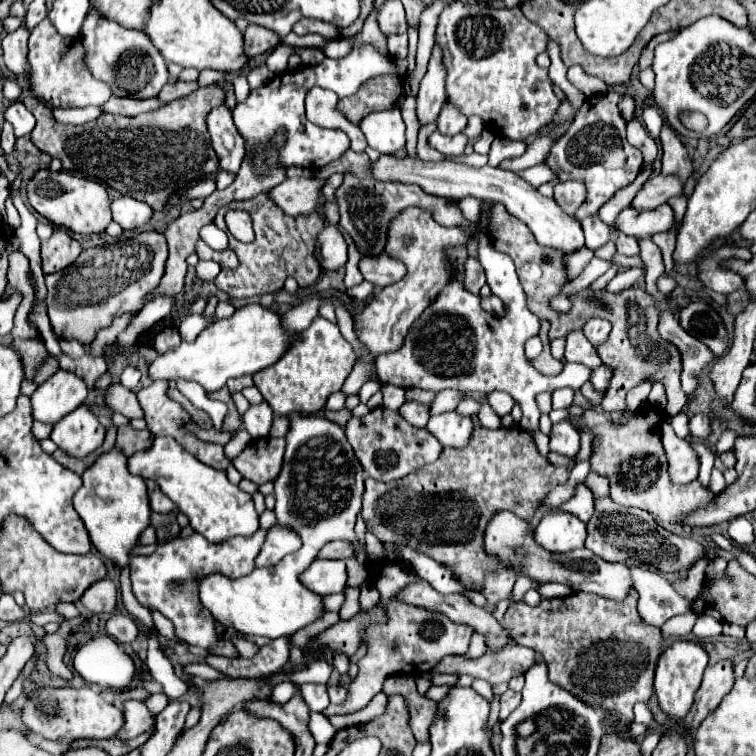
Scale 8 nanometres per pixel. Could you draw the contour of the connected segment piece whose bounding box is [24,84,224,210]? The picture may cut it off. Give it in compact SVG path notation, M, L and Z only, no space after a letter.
M214 84L198 88L190 96L172 100L154 112L132 118L102 114L84 126L58 124L52 118L50 108L32 94L24 98L24 104L36 118L32 138L36 148L58 158L66 172L96 180L124 196L150 204L154 210L164 210L174 192L188 188L218 170L216 152L206 130L206 114L210 108L224 104L224 92Z

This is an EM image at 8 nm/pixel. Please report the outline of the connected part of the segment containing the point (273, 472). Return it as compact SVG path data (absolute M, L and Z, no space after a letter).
M258 438L252 440L240 456L232 460L236 470L252 480L254 484L264 484L270 480L276 480L280 468L282 468L282 456L284 456L284 438Z

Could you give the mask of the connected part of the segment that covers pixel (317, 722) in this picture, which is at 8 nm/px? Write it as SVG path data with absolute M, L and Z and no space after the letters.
M310 712L309 730L316 743L329 744L336 734L336 728L321 713Z

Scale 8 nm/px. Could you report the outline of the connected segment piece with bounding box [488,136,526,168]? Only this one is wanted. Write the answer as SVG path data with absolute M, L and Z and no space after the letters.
M498 136L498 138L492 142L490 154L488 154L488 164L490 164L492 168L498 168L502 160L522 156L524 152L526 152L526 144L524 144L524 142L512 142L512 140L508 140L508 138Z

